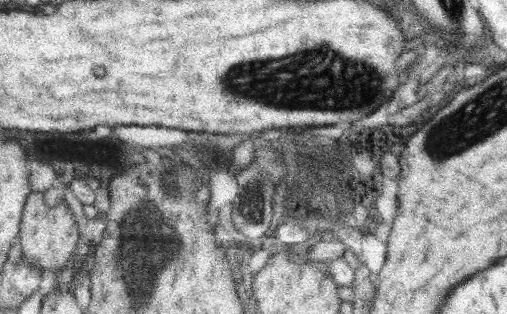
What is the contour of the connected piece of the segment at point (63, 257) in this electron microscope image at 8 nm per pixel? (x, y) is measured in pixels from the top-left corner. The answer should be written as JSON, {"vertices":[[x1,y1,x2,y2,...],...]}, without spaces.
{"vertices":[[31,191,25,207,19,236,23,256,41,271,47,269,58,275,65,265,70,263,70,255,77,251,79,245,80,233,76,215,66,200,58,202,56,207,50,207,46,201,45,191]]}

